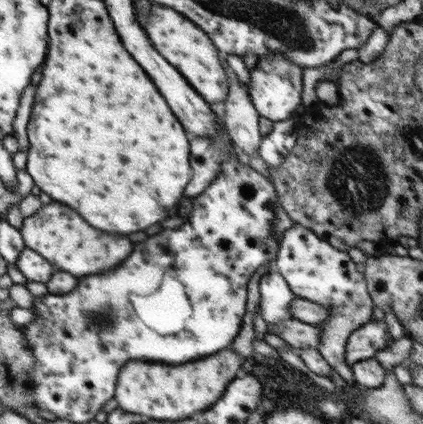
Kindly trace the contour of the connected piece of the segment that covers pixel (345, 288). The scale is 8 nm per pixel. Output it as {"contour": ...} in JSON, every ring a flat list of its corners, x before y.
{"contour":[[295,222,293,227,282,234,273,269,283,276,295,296,332,308,326,323,319,326,320,346,317,350,343,380,355,386,354,372,345,360,346,344,349,335,372,318,375,306,365,277,357,272,349,253,337,250,327,241,321,240,314,231]]}

